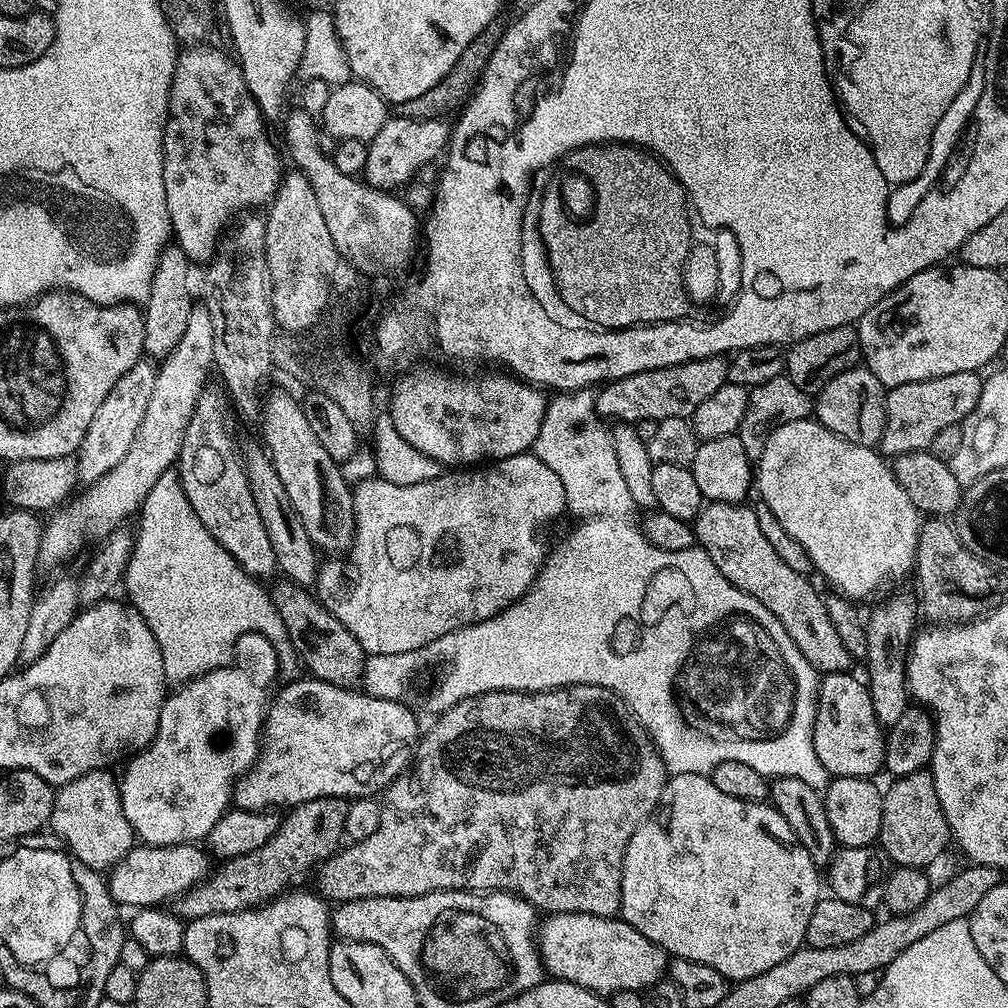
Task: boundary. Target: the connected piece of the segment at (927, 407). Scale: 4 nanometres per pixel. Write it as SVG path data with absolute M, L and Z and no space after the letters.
M980 372L946 374L942 378L930 378L922 382L910 382L887 389L884 397L886 422L878 448L885 457L895 458L904 452L928 449L934 442L934 434L968 419L978 406L978 398L984 389Z

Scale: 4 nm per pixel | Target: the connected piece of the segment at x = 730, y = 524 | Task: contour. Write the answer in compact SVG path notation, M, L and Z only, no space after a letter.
M744 502L705 503L694 521L696 544L710 554L710 562L718 566L729 582L738 586L738 590L758 598L758 602L762 602L762 606L766 606L766 610L770 610L770 614L782 622L782 630L790 634L790 642L802 650L802 658L806 658L817 673L849 671L848 651L842 646L842 638L826 614L821 593L816 593L815 586L808 581L805 573L790 570L790 566L778 558L774 546L770 546L762 535L755 507L747 508L746 505Z

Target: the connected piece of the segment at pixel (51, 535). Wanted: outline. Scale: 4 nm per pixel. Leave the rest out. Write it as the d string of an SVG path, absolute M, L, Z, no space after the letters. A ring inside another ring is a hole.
M193 306L190 319L186 321L186 331L182 333L182 342L178 342L178 346L174 346L171 354L163 357L159 365L154 394L150 394L150 406L146 406L142 426L138 426L138 434L134 434L134 442L130 442L126 458L122 458L122 462L118 462L114 470L87 485L80 497L77 495L71 503L61 507L51 517L53 520L43 525L39 559L43 567L44 564L52 568L55 564L66 563L71 556L76 556L83 550L87 540L103 540L121 527L131 512L132 515L139 513L140 505L144 503L146 494L150 494L154 482L158 482L162 470L173 467L179 461L182 438L186 438L190 414L194 414L194 406L198 406L198 394L202 394L206 386L207 380L204 379L207 378L208 371L213 371L213 358L214 322L210 318L210 310L207 306Z

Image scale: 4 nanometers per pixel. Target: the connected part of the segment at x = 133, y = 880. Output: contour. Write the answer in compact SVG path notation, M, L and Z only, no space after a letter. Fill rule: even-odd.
M196 844L134 846L107 873L108 892L117 905L129 904L132 910L160 906L201 883L210 872L208 860L209 853Z

